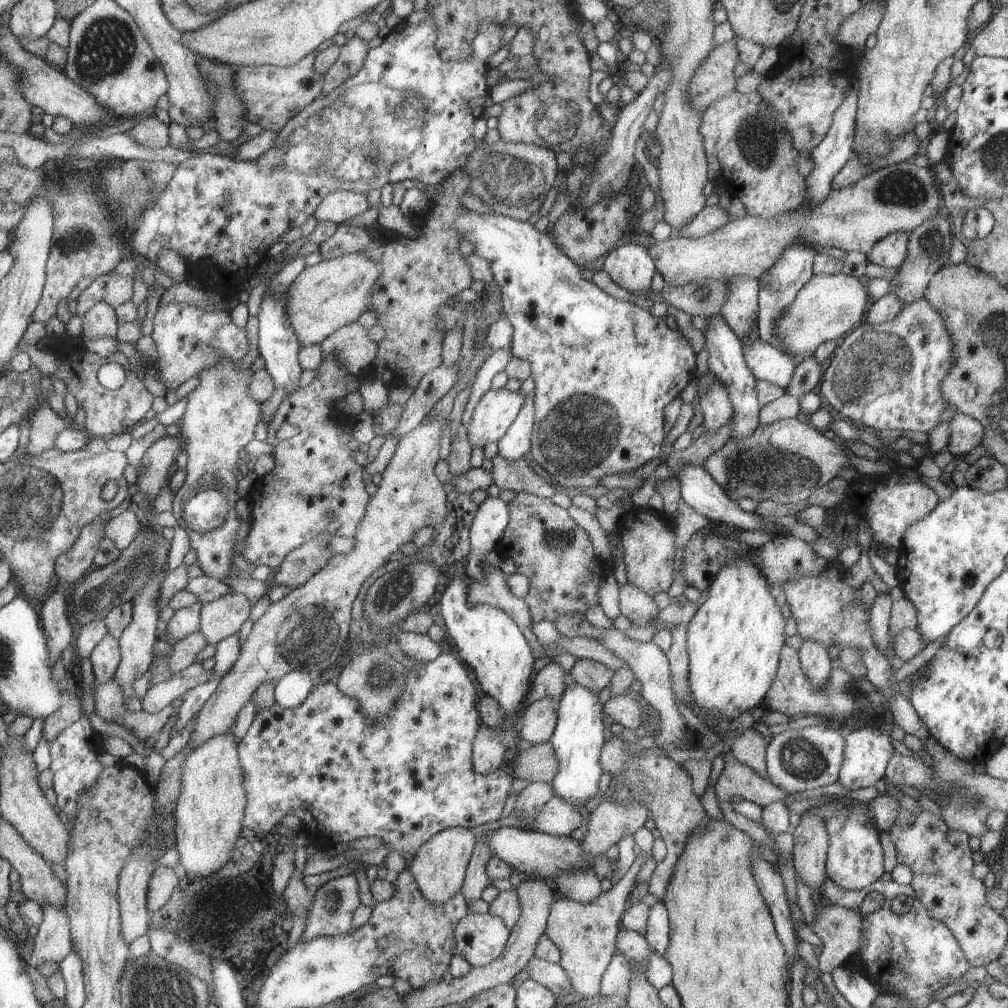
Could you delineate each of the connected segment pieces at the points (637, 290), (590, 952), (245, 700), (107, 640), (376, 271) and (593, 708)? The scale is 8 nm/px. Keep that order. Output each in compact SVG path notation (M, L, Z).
M627 243L604 258L604 271L620 287L630 293L641 294L651 288L656 268L648 249L637 244Z
M646 854L636 856L628 872L609 892L602 892L594 902L582 904L557 896L550 906L545 936L560 950L559 966L568 974L571 987L580 997L600 997L600 982L617 953L616 940L620 930L620 920L631 905L630 896L638 883L638 872L644 868Z
M434 416L434 419L426 424L420 424L417 428L414 428L413 432L404 434L398 440L396 451L390 458L388 467L382 473L382 481L378 485L378 491L370 498L365 519L362 520L361 524L358 524L357 535L353 537L356 546L346 554L332 555L330 562L317 574L314 574L306 584L292 589L289 594L286 594L284 598L280 598L278 602L272 602L268 606L268 610L254 622L248 638L240 648L238 660L234 662L230 671L220 680L214 694L210 696L210 699L198 712L188 745L183 750L180 750L174 758L166 761L162 772L160 772L159 781L154 786L156 788L154 796L157 797L158 812L160 814L170 814L176 807L176 800L178 800L182 789L182 764L184 764L186 756L194 748L198 748L202 742L210 740L212 736L224 734L224 732L233 729L238 716L241 715L242 708L249 704L249 701L253 699L262 684L270 682L270 680L278 682L294 670L310 673L316 677L322 676L322 670L332 666L336 662L336 658L342 654L344 646L346 646L348 632L350 632L350 618L352 618L350 616L352 602L356 600L356 596L358 596L358 592L360 592L366 578L371 576L372 572L385 566L390 560L390 556L400 549L400 546L404 546L406 542L411 542L414 534L420 528L430 526L437 529L444 522L444 518L448 516L448 510L446 510L448 488L436 477L435 467L440 458L441 438L446 424L449 424L449 419L439 419Z
M110 632L100 640L100 643L90 654L94 668L95 684L104 684L114 678L121 665L120 641L110 636Z
M362 252L322 260L319 264L304 268L286 293L290 326L294 326L302 346L321 345L338 328L358 321L371 308L373 290L381 274L380 262Z
M578 684L567 686L556 703L557 720L549 744L553 745L554 756L558 759L558 775L554 776L551 786L556 797L574 808L588 805L595 800L598 782L602 776L601 752L604 747L604 714L598 702L598 695Z

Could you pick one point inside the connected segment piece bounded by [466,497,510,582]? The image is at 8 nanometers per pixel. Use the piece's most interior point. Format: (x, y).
(492, 518)

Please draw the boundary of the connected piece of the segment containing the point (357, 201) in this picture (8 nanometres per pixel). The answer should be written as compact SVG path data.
M351 189L332 192L326 196L314 217L319 222L329 221L336 225L345 225L351 218L369 210L367 197L367 194L353 192Z

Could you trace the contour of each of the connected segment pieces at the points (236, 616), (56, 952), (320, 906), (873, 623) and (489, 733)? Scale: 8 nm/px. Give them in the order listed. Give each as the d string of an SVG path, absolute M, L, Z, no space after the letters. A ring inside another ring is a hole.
M234 592L222 596L219 600L204 603L203 606L204 608L200 616L200 632L206 636L206 642L210 645L216 645L220 640L224 640L224 638L228 638L228 636L239 632L251 614L248 598L244 594Z
M56 906L41 907L43 920L34 938L33 955L28 959L28 964L36 969L44 962L60 965L73 948L66 912Z
M354 874L324 883L313 897L306 929L299 942L307 942L314 936L351 934L354 910L358 906L360 894Z
M878 594L870 610L870 632L873 633L878 648L881 648L884 653L888 652L891 640L889 625L892 604L894 601L888 594Z
M482 724L474 736L474 773L490 774L492 770L500 768L500 764L504 762L505 750L504 744L498 740L498 734L491 727Z

